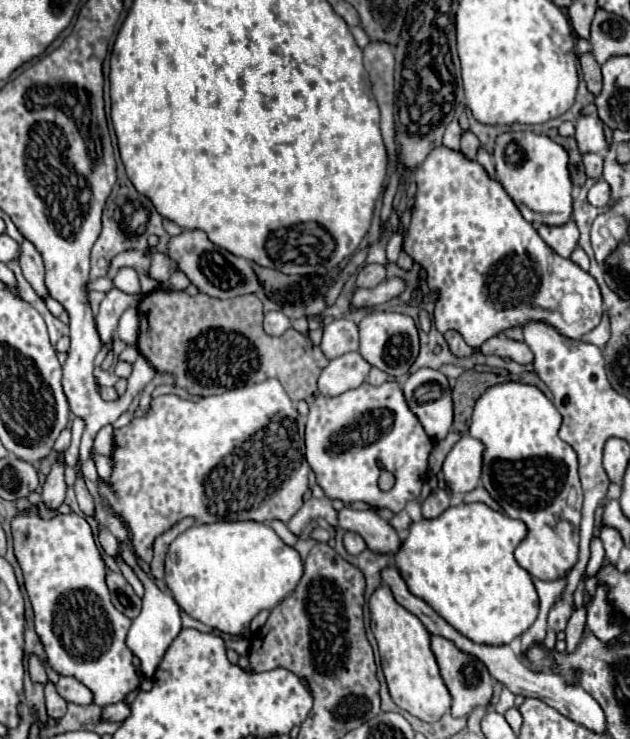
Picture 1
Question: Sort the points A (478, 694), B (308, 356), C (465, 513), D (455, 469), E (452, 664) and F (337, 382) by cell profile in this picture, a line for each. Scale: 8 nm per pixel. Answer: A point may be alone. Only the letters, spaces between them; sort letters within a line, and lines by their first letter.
A E
B
C
D
F

